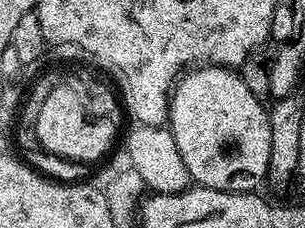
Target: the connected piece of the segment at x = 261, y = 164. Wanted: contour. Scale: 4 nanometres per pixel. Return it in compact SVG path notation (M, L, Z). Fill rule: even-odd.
M200 66L190 68L179 77L172 87L172 93L168 98L168 129L175 138L176 149L180 152L180 157L184 160L184 165L190 173L191 179L197 185L207 186L213 190L241 190L243 192L254 192L259 189L258 185L266 182L268 172L268 152L272 149L272 128L270 127L270 116L263 99L252 96L244 84L241 73L225 66Z

